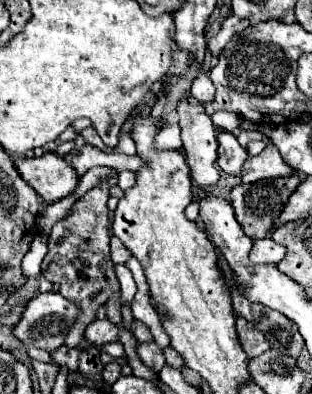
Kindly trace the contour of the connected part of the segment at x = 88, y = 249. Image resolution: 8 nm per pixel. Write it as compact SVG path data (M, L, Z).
M111 175L97 183L89 193L85 193L75 205L73 211L59 221L49 235L49 253L43 259L41 273L51 283L59 285L59 293L81 305L81 319L77 319L75 327L89 325L95 321L97 309L109 299L111 293L119 291L119 281L113 271L113 263L109 257L109 187L117 183L117 175Z

